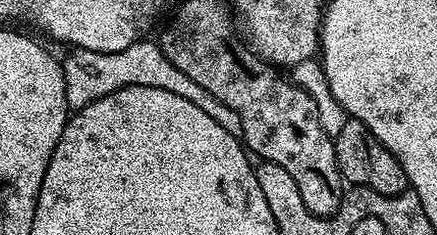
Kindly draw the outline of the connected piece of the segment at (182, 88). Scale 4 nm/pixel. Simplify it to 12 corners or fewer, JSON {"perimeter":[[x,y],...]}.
{"perimeter":[[154,41],[62,59],[72,111],[126,86],[165,88],[242,135],[233,108],[189,80]]}

